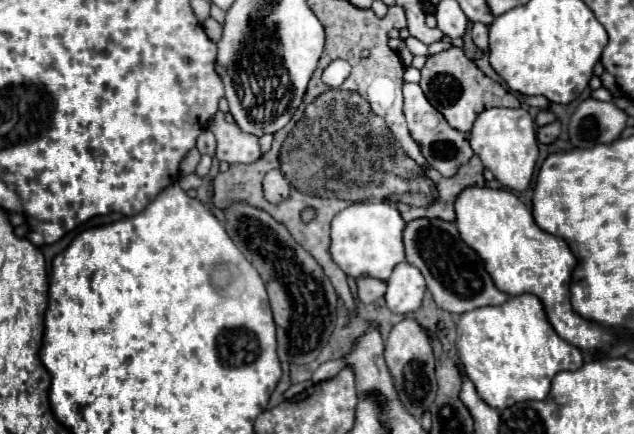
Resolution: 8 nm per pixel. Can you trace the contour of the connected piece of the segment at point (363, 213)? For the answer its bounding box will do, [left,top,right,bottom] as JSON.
[330,203,406,281]

